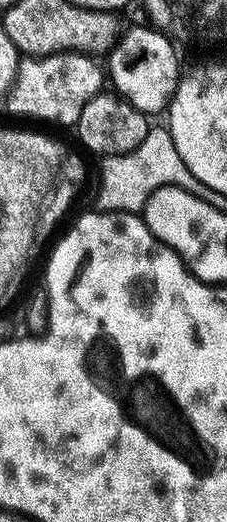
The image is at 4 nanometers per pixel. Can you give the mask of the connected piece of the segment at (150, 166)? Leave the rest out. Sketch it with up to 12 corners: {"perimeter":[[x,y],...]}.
{"perimeter":[[166,127],[102,157],[98,211],[140,213],[163,185],[200,191]]}

